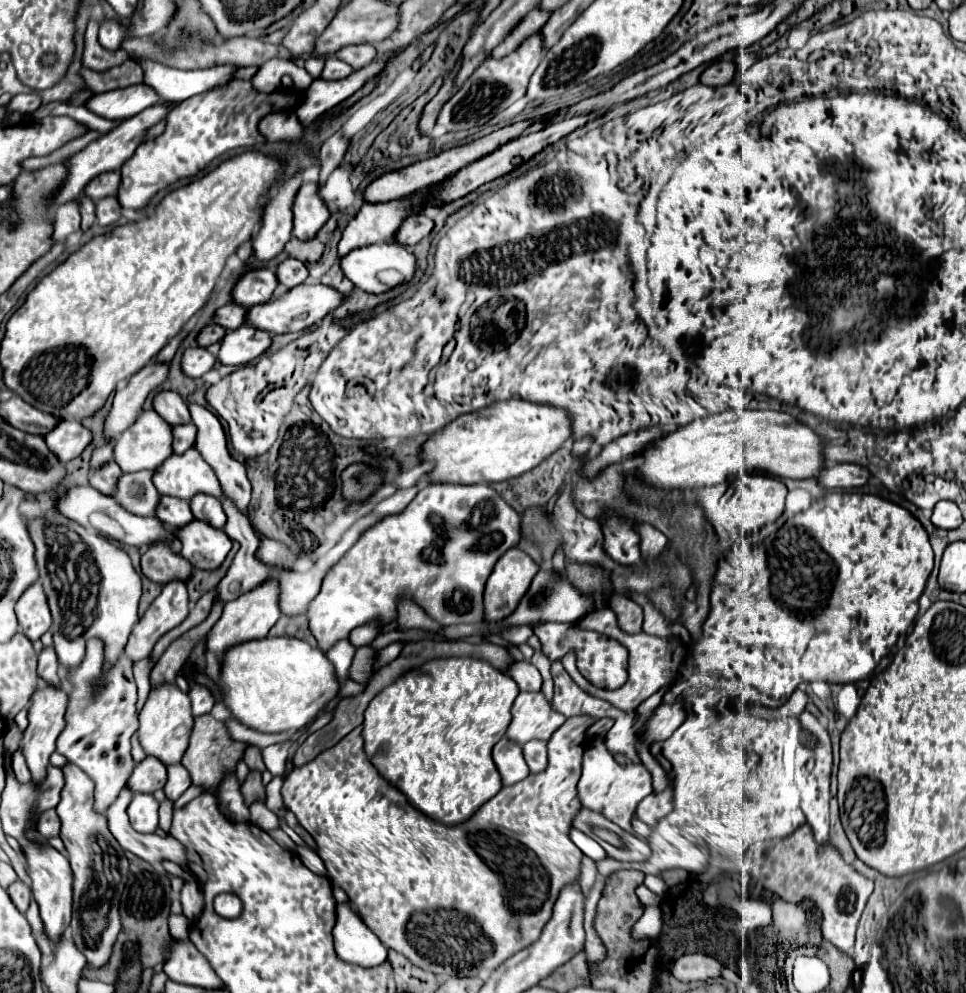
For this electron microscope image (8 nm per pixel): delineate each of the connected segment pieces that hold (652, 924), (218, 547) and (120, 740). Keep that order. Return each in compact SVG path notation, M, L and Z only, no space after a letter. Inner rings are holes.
M650 905L650 907L646 907L640 921L634 925L632 933L636 935L636 939L652 939L662 931L662 923L664 923L662 907L660 905Z
M202 521L188 523L178 529L176 535L182 543L182 557L188 559L192 567L204 571L218 569L232 549L232 539L222 529L210 527Z
M90 639L90 643L86 643L82 663L74 667L74 671L60 671L60 681L70 685L70 701L66 709L66 727L56 743L56 751L60 755L94 779L96 811L100 813L114 803L118 791L126 785L134 771L136 763L130 755L130 739L138 731L138 691L132 675L132 661L126 653L122 653L114 667L104 669L104 647L102 639Z

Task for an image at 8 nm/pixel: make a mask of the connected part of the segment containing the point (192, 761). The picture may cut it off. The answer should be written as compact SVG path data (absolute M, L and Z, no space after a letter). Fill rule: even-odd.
M200 715L200 717L194 717L194 727L190 733L186 755L182 757L182 765L190 771L194 785L204 785L204 787L210 785L210 789L214 789L224 769L228 771L236 769L236 761L244 755L244 749L246 745L240 741L234 741L222 721L216 721L212 715Z

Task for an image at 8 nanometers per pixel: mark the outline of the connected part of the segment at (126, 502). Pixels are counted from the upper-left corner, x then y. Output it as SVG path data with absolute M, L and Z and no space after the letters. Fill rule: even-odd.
M154 471L124 473L114 491L114 499L134 515L156 515L160 493L152 483Z

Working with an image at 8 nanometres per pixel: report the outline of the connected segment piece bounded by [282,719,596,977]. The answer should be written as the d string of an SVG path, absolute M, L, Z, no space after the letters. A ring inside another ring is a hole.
M566 719L566 723L552 735L552 739L548 741L548 757L550 757L550 763L548 763L548 767L542 771L542 773L532 773L532 775L528 775L524 781L520 781L520 783L516 783L516 785L510 785L510 787L504 787L496 797L492 797L484 807L481 807L472 819L477 819L476 828L472 828L472 825L468 825L470 821L466 821L466 823L460 823L460 827L450 827L450 825L442 825L442 823L436 823L436 821L432 821L430 817L426 817L426 815L422 815L416 807L412 807L410 803L408 803L408 799L404 797L404 793L400 793L394 785L390 785L388 781L384 781L380 775L378 775L378 771L372 767L372 763L366 759L366 753L364 753L364 749L362 749L362 745L364 745L364 741L362 741L362 725L360 727L356 727L356 729L352 729L340 743L336 743L332 749L326 749L326 751L322 751L316 759L312 759L310 763L306 763L306 765L302 765L302 767L294 767L292 769L292 773L284 779L284 785L282 785L282 797L284 797L284 805L298 817L298 821L300 821L300 825L316 839L316 843L318 843L318 855L324 859L324 863L326 863L326 869L328 869L328 879L332 881L332 883L336 883L336 885L340 885L346 893L348 893L348 897L350 897L350 901L356 905L356 909L358 909L358 913L360 913L360 917L362 917L362 921L378 935L378 939L386 945L386 947L392 947L394 951L398 951L398 953L402 953L404 957L408 957L416 967L422 967L422 969L426 969L426 971L430 971L430 973L446 973L446 975L458 975L458 977L466 977L466 975L482 975L482 971L494 971L496 967L500 967L508 957L512 957L514 953L518 953L520 949L526 949L530 943L534 943L536 939L538 939L538 935L542 933L542 927L546 927L546 923L550 921L550 915L552 915L552 907L554 907L554 903L556 903L556 899L558 899L558 895L560 895L560 891L562 891L562 887L564 885L568 885L568 883L572 883L574 879L578 879L578 875L580 875L580 861L582 861L582 857L584 857L584 853L572 843L572 839L570 839L570 829L572 829L572 819L576 817L576 813L580 811L580 801L578 801L578 793L576 793L576 783L578 783L578 777L580 777L580 769L582 769L582 755L584 755L584 751L586 751L586 745L588 745L588 739L586 739L586 727L590 727L590 723L594 723L596 719ZM522 869L524 869L524 873L526 873L526 877L528 877L528 881L532 881L532 885L524 885L524 891L514 891L514 897L510 897L508 895L508 885L512 885L512 883L516 883L516 875L520 875L522 873Z

